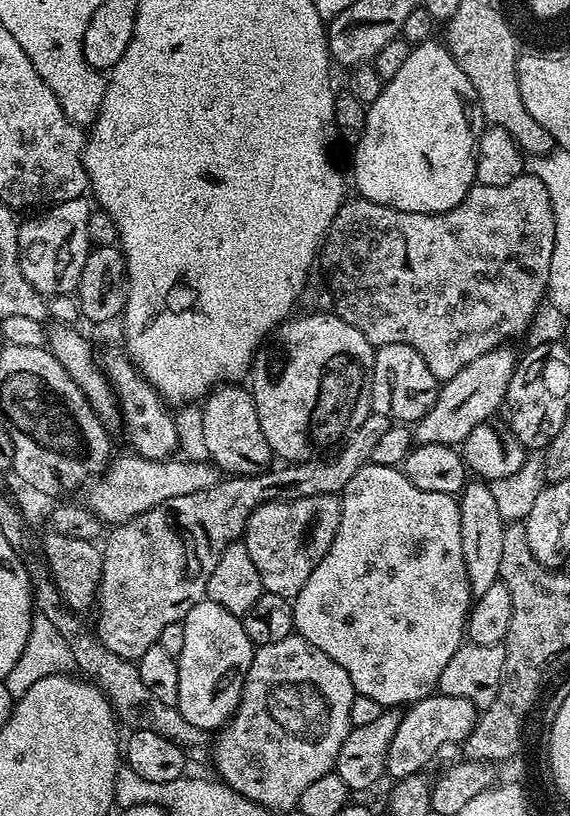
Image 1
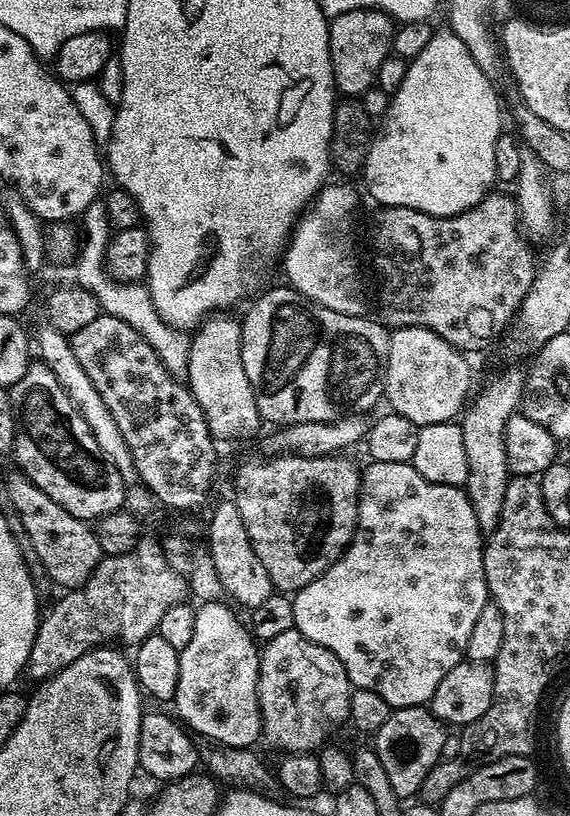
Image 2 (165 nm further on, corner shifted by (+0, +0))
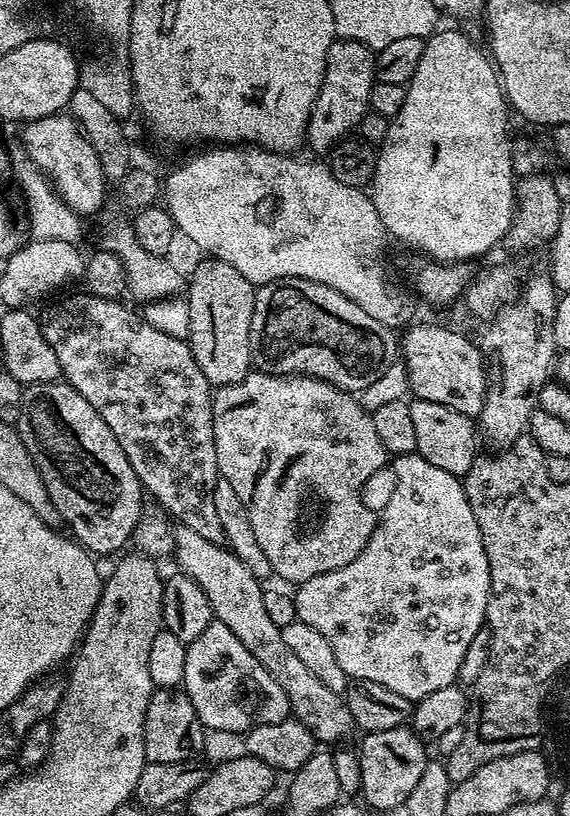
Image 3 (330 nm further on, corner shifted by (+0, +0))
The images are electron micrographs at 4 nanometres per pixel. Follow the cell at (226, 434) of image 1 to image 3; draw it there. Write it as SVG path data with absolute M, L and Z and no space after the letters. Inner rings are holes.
M204 258L186 284L188 333L196 364L206 374L209 385L223 386L242 382L253 367L250 322L254 318L256 288L230 262Z

